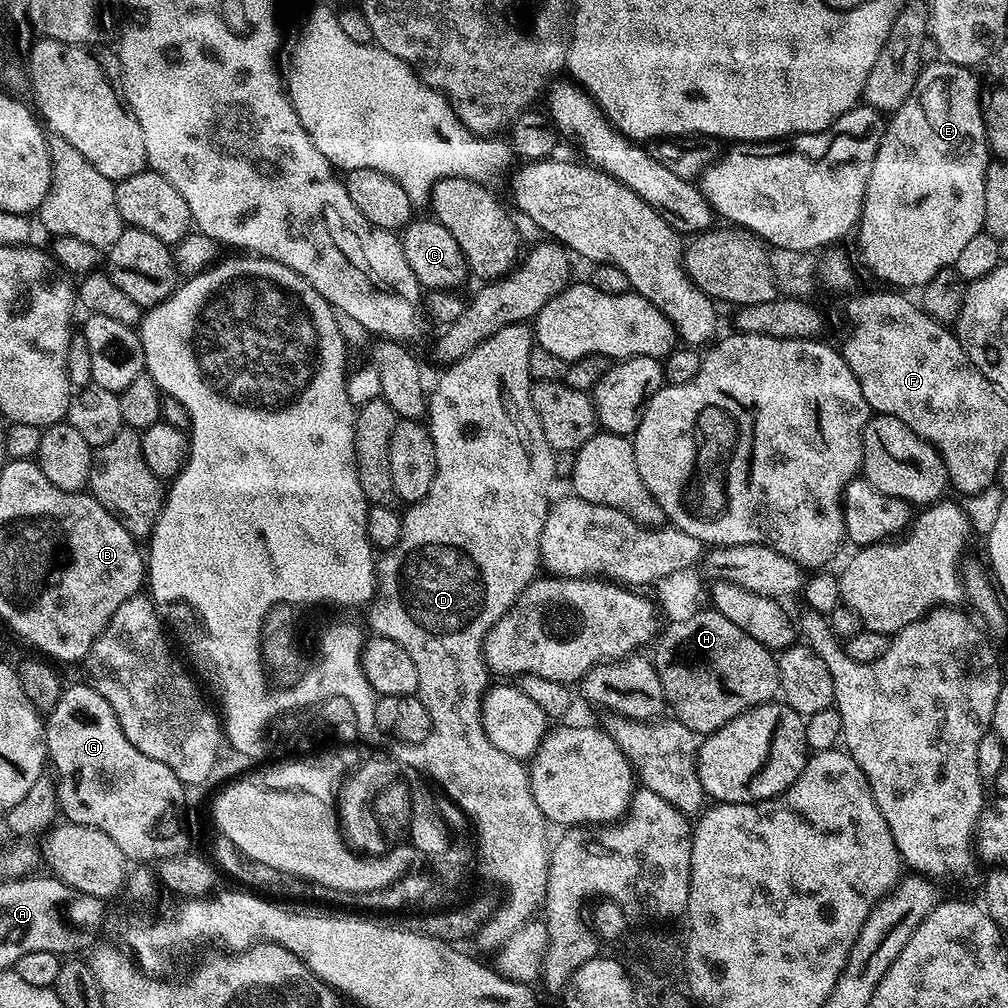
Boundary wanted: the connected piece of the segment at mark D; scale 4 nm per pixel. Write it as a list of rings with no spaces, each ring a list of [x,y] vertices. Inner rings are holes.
[[[402,542],[402,546],[398,546],[398,550],[394,550],[394,558],[396,558],[396,560],[400,558],[400,564],[398,564],[398,568],[396,568],[396,596],[398,596],[398,602],[400,602],[400,610],[402,610],[402,614],[406,614],[406,616],[408,616],[408,620],[414,624],[414,628],[422,630],[424,634],[430,634],[430,636],[434,636],[434,638],[460,636],[462,632],[470,630],[470,626],[472,626],[476,620],[480,620],[480,616],[484,614],[486,606],[490,608],[490,602],[492,602],[490,576],[484,576],[480,560],[474,560],[472,552],[468,552],[468,548],[464,548],[464,544],[462,544],[462,546],[458,546],[458,544],[450,544],[450,542],[424,542],[424,544],[416,544],[416,546],[406,548]]]

